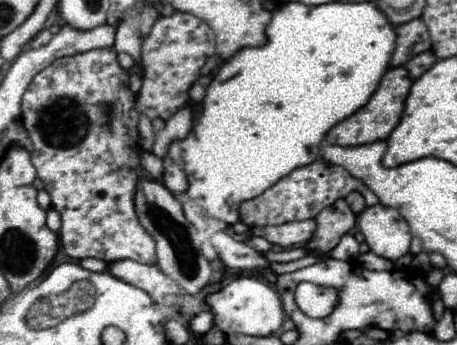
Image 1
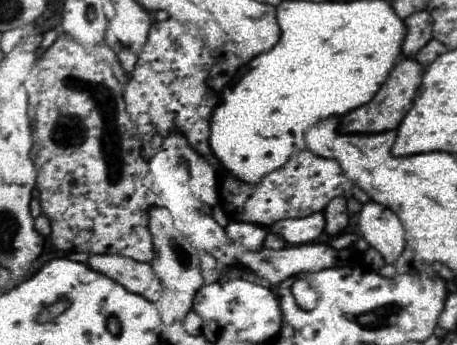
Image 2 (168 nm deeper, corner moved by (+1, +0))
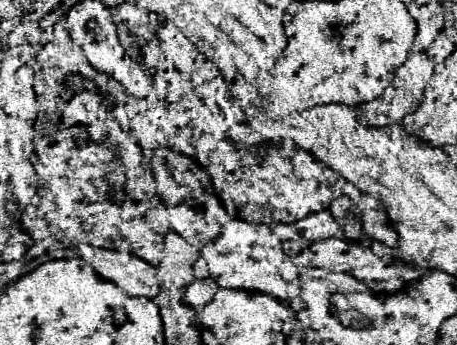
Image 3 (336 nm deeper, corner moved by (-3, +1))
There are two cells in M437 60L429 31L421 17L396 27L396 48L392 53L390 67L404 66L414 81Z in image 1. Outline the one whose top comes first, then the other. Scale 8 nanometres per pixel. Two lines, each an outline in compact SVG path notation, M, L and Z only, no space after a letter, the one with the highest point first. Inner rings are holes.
M423 19L409 20L396 27L396 48L392 53L390 67L404 66L414 56L431 50L431 37Z
M432 49L428 52L421 52L421 54L408 60L404 65L404 68L407 69L408 75L410 75L410 78L414 81L415 79L418 79L419 76L422 76L425 71L429 70L437 60L438 57Z

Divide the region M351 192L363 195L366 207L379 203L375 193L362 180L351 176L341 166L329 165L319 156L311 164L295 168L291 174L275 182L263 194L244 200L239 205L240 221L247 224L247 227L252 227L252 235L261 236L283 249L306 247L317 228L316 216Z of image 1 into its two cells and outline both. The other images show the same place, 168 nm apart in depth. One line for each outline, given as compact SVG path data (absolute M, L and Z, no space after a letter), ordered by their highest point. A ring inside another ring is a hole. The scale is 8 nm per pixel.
M319 156L311 164L295 168L291 174L275 182L263 194L251 200L244 200L239 205L240 221L247 224L247 227L267 227L286 224L286 222L316 219L316 216L327 206L346 198L351 192L359 192L363 195L366 207L379 203L375 193L371 192L362 180L351 176L351 173L341 166L329 165Z
M316 219L286 222L277 226L252 227L252 235L261 236L271 244L290 249L306 247L317 228Z

